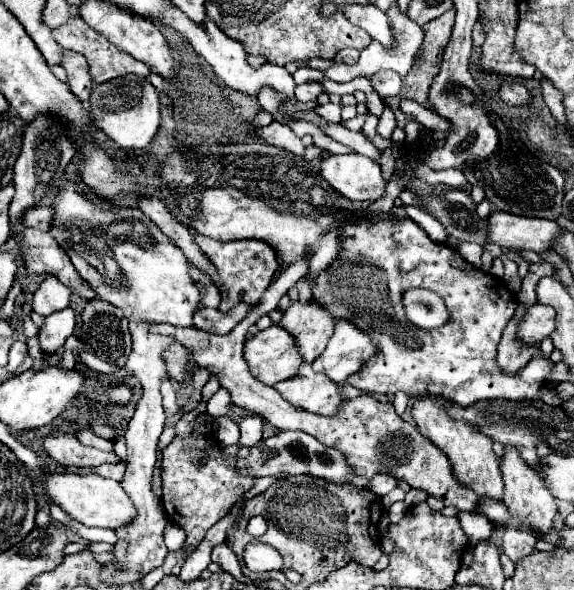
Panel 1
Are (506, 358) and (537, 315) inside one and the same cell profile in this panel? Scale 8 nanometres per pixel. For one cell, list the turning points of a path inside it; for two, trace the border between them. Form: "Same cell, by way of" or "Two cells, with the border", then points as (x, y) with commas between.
Two cells, with the border (528, 307), (525, 316), (522, 318), (522, 322), (518, 324), (517, 336), (520, 342), (530, 343)

